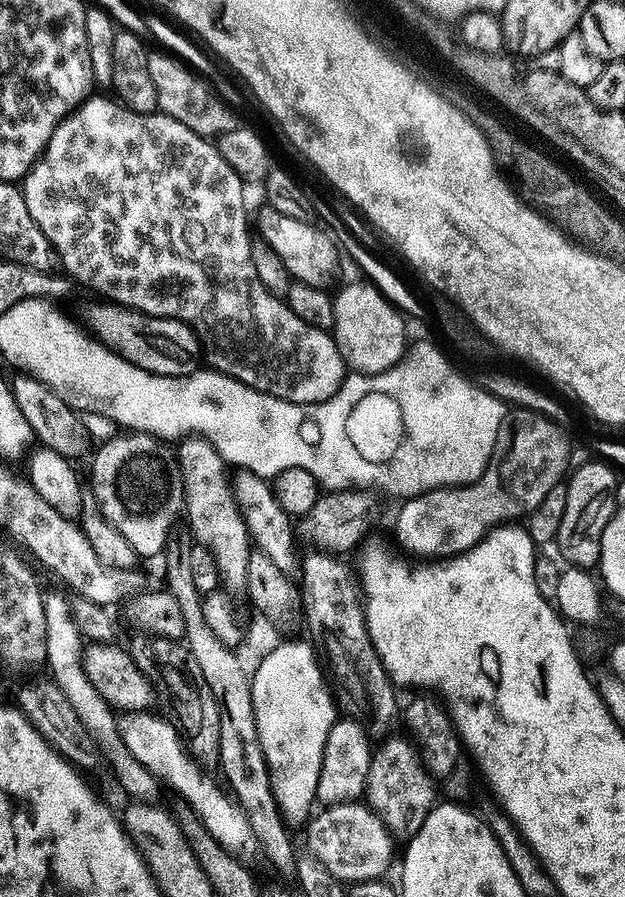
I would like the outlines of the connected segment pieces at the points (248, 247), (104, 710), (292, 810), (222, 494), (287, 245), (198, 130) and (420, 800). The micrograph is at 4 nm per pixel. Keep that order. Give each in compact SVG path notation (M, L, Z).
M93 94L88 97L84 103L78 105L60 125L54 130L54 134L50 138L48 145L44 147L44 155L33 164L31 170L28 171L28 175L24 177L22 181L22 187L24 189L24 197L26 198L26 206L30 209L30 218L34 218L34 222L38 222L38 230L42 230L42 234L46 234L46 238L52 243L52 247L55 248L59 263L62 265L63 271L67 273L73 281L76 280L80 284L86 284L90 288L94 288L96 291L101 292L101 297L107 298L109 301L115 302L117 305L132 308L135 312L144 312L147 316L161 316L162 318L170 318L171 320L181 320L184 324L189 324L192 329L195 330L196 335L200 337L201 341L206 348L206 360L208 360L213 369L222 374L226 374L230 378L234 378L238 382L242 382L246 386L250 386L254 390L258 390L262 394L270 394L274 398L282 398L286 402L291 404L321 404L326 402L326 398L330 398L340 389L340 384L344 381L346 375L346 363L343 354L340 352L340 345L334 339L331 331L315 328L310 326L306 322L302 322L298 318L298 314L294 314L294 310L286 303L281 297L270 293L266 290L266 286L262 286L262 278L258 276L258 270L254 264L254 258L252 257L252 241L254 239L253 233L249 232L136 232L136 200L116 200L116 113L121 111L121 107L115 102L107 100L104 96L99 94Z
M45 591L44 613L46 614L44 645L48 655L46 668L49 668L47 671L50 673L50 679L59 686L62 694L66 694L66 700L70 702L70 706L74 706L74 714L78 714L78 718L94 738L103 759L112 766L116 780L128 798L149 802L159 801L160 792L162 793L160 781L153 772L146 770L146 766L142 766L142 762L138 762L138 758L134 758L134 754L130 754L126 742L122 742L122 734L116 725L118 718L112 705L106 703L102 694L98 694L98 690L94 690L90 678L86 678L84 669L86 637L80 631L79 622L76 621L73 601L68 601L60 592Z
M284 638L250 676L254 722L268 764L269 781L283 817L292 824L303 825L313 815L323 751L330 730L338 721L333 689L318 652L317 656L306 641Z
M189 434L179 441L178 459L184 479L186 524L188 520L196 535L195 543L206 545L214 554L225 589L243 589L246 582L246 562L250 562L254 545L245 523L245 515L235 502L234 484L228 481L229 465L224 463L222 454L218 454L208 437L199 434Z
M267 206L261 208L261 212L257 216L255 213L254 216L255 227L256 224L260 227L259 239L265 240L270 250L274 250L278 258L282 258L282 266L286 266L293 281L327 289L328 283L335 278L336 271L340 268L340 258L342 259L337 241L327 231L324 233L315 228L317 226L315 223L278 214L278 210Z
M164 50L153 51L148 57L150 78L154 78L154 88L158 90L159 111L170 118L177 119L194 133L207 138L223 138L231 134L238 126L238 120L231 107L203 84L188 64Z
M389 735L381 743L385 744L372 752L366 787L366 803L379 814L393 837L410 838L418 834L418 830L422 830L422 822L426 822L426 814L430 814L430 810L437 803L437 781L423 764L420 748L411 739L403 740L402 737L396 735Z

